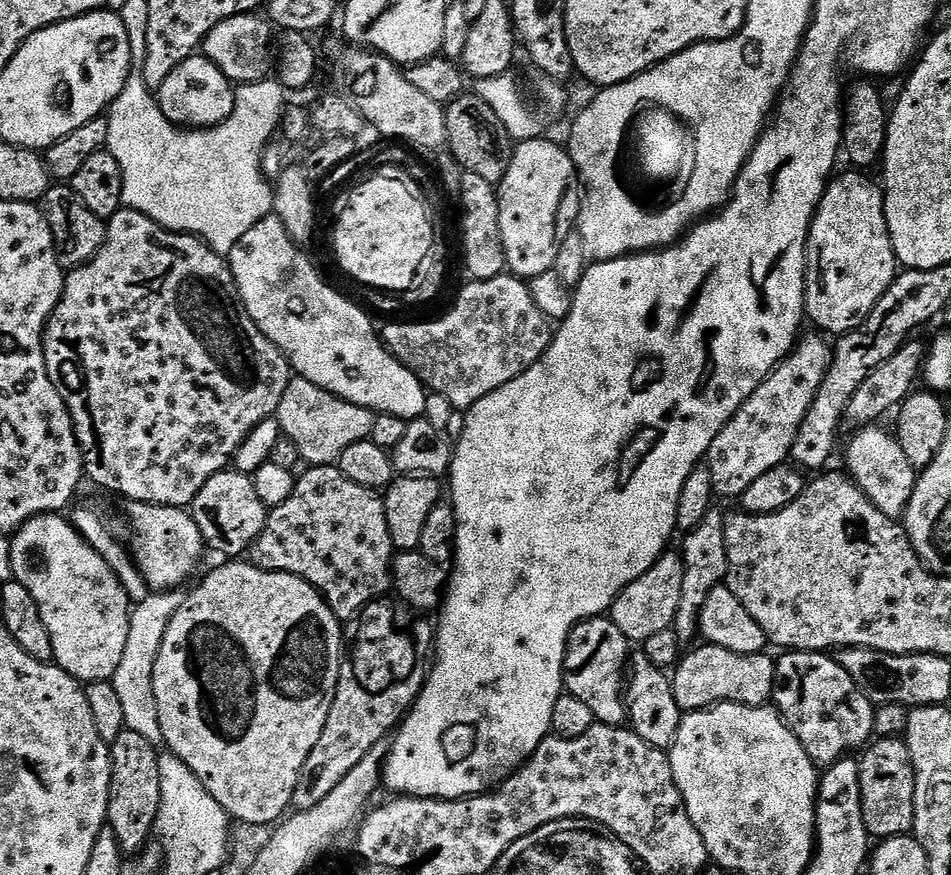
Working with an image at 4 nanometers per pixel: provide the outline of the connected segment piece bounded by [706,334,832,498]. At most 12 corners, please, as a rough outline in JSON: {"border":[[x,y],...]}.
{"border":[[823,335],[730,418],[706,457],[717,497],[739,498],[789,459],[832,361]]}

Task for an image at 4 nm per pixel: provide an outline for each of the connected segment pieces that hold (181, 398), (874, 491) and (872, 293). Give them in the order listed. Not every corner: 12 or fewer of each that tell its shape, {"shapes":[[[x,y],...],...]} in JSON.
{"shapes":[[[121,207],[44,331],[87,479],[188,508],[293,370]],[[889,429],[849,439],[846,472],[866,498],[903,521],[916,489]],[[829,180],[808,231],[807,319],[860,328],[898,275],[883,187]]]}

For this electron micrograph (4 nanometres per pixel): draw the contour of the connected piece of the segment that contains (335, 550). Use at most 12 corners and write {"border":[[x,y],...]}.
{"border":[[299,473],[251,563],[355,621],[392,584],[383,495]]}

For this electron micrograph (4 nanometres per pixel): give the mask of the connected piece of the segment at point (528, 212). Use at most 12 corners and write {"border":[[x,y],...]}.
{"border":[[517,143],[498,185],[506,268],[552,271],[580,218],[572,155]]}

